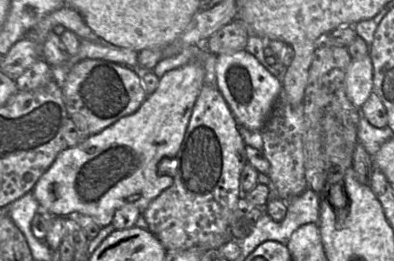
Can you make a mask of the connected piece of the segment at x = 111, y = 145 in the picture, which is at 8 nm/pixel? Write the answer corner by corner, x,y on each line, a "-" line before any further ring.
198,62
188,63
180,68
176,68
166,72
159,80
156,90
148,95
140,108
133,114
125,116
115,122
113,125
105,128
98,134
86,138
81,144
63,150
50,168
41,176
34,186
32,193
40,205
40,211
52,213
61,217
74,216
75,214
85,214
92,217
101,227
111,224
115,212
125,205
133,205
140,211
145,210
150,203
157,198
165,189
173,184
173,178
170,175
162,175
158,173
158,164
163,158
174,158
178,153
182,144
185,131
187,129
192,110
196,99
202,89
205,77
205,70

